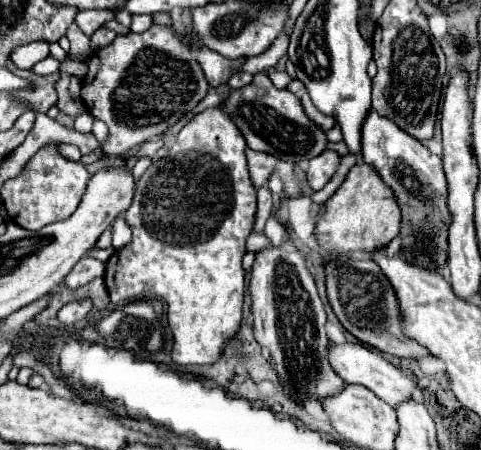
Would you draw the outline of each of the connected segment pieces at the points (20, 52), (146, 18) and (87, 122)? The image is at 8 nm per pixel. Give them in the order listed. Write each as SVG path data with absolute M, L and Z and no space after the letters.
M37 41L37 43L29 43L25 47L17 47L17 51L13 51L13 61L21 63L23 69L31 69L35 63L45 59L47 55L49 55L49 43Z
M133 15L133 23L131 23L133 33L143 33L149 27L151 27L151 15Z
M85 111L79 117L75 117L73 127L81 133L91 133L91 123L93 123L93 115L89 115L89 111Z

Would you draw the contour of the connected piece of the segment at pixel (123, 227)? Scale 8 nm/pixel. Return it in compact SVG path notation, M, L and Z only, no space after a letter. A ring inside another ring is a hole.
M117 217L113 227L111 227L111 245L113 249L121 249L131 241L131 227L125 223L123 217Z

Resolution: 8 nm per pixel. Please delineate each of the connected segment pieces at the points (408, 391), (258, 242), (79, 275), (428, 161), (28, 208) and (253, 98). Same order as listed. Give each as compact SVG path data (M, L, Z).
M331 343L329 345L329 361L331 361L333 369L337 371L337 375L345 383L367 387L369 391L373 391L379 399L383 399L393 409L397 409L403 401L413 399L417 389L423 389L423 387L419 387L419 383L415 383L413 379L403 375L397 367L393 367L389 361L385 361L379 353L375 353L369 347L359 345L359 343L343 343L343 345Z
M251 233L247 239L247 251L261 251L269 247L269 239L265 237L265 233Z
M83 257L77 261L75 269L63 279L63 287L69 287L69 289L77 289L77 287L83 287L85 283L97 279L97 277L103 277L105 273L105 263L99 261L99 259L93 259L93 257Z
M375 111L363 123L361 129L361 145L363 145L363 161L371 165L381 181L391 187L395 199L401 209L401 255L405 261L435 271L447 263L447 235L451 211L447 207L447 179L443 173L441 157L429 153L429 149L405 135L393 121L381 119Z
M49 143L49 147L45 147L43 151L37 151L37 155L27 163L23 173L3 183L1 197L3 205L7 205L5 209L11 221L27 231L37 231L50 223L69 219L85 193L87 181L89 173L85 165L81 161L71 163L63 159L57 153L55 145Z
M257 73L249 85L231 91L221 103L221 109L231 117L245 137L247 147L253 151L271 153L283 161L293 163L309 161L325 151L327 137L315 123L307 119L299 99L287 89L275 89L265 73Z

